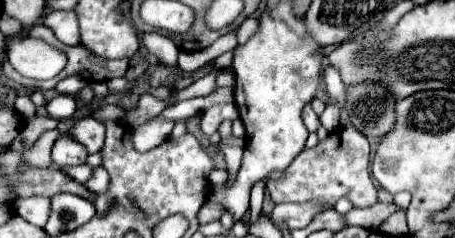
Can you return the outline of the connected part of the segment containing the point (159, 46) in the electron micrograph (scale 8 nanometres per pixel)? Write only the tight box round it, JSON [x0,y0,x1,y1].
[143,33,179,65]

